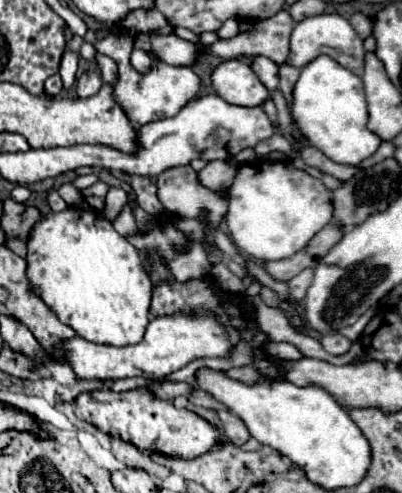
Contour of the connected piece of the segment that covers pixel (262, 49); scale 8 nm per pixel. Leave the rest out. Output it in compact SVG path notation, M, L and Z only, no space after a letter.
M279 11L277 15L269 17L269 19L263 19L263 21L255 21L251 23L251 27L245 31L245 33L239 33L237 37L231 37L231 39L219 39L211 45L197 45L199 47L199 53L209 53L209 55L215 55L215 57L221 57L221 59L237 59L237 57L257 57L257 55L263 55L263 57L269 57L271 61L275 61L277 65L285 63L289 59L289 37L291 37L291 31L293 31L295 23L291 19L291 15L287 11Z

